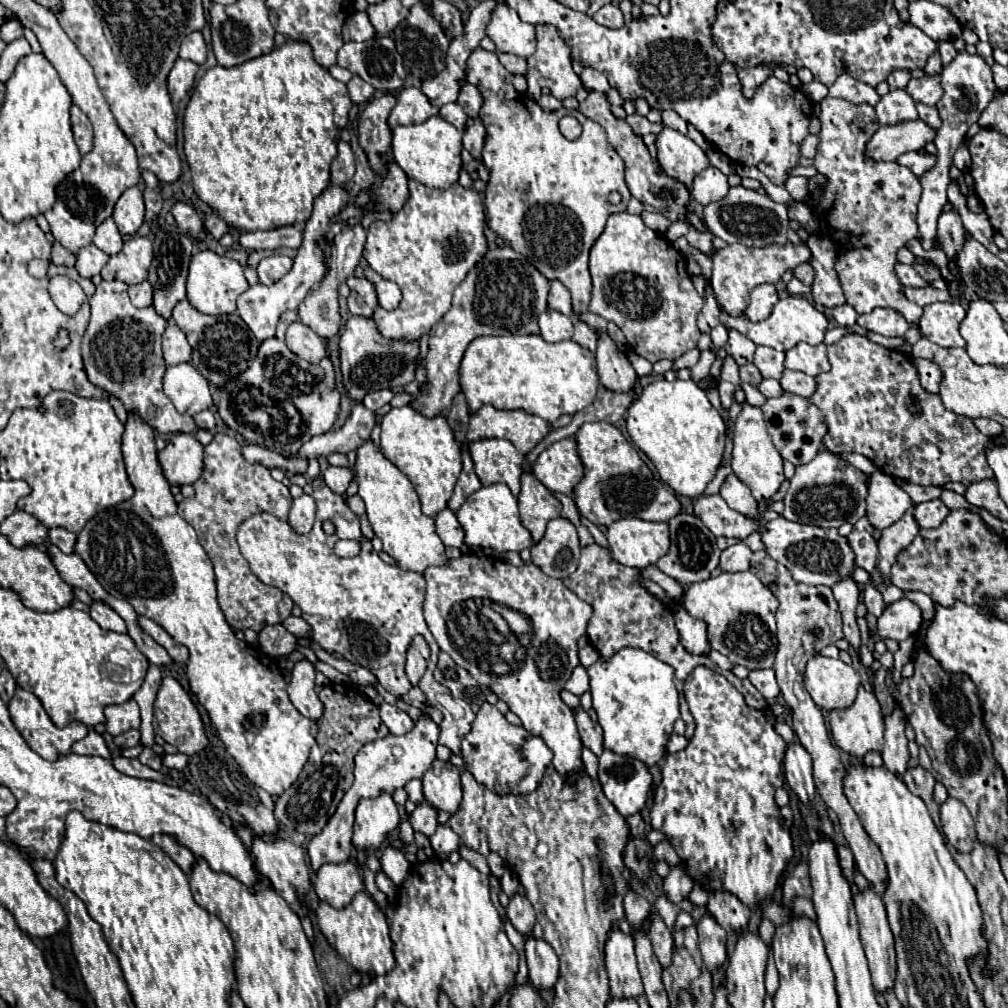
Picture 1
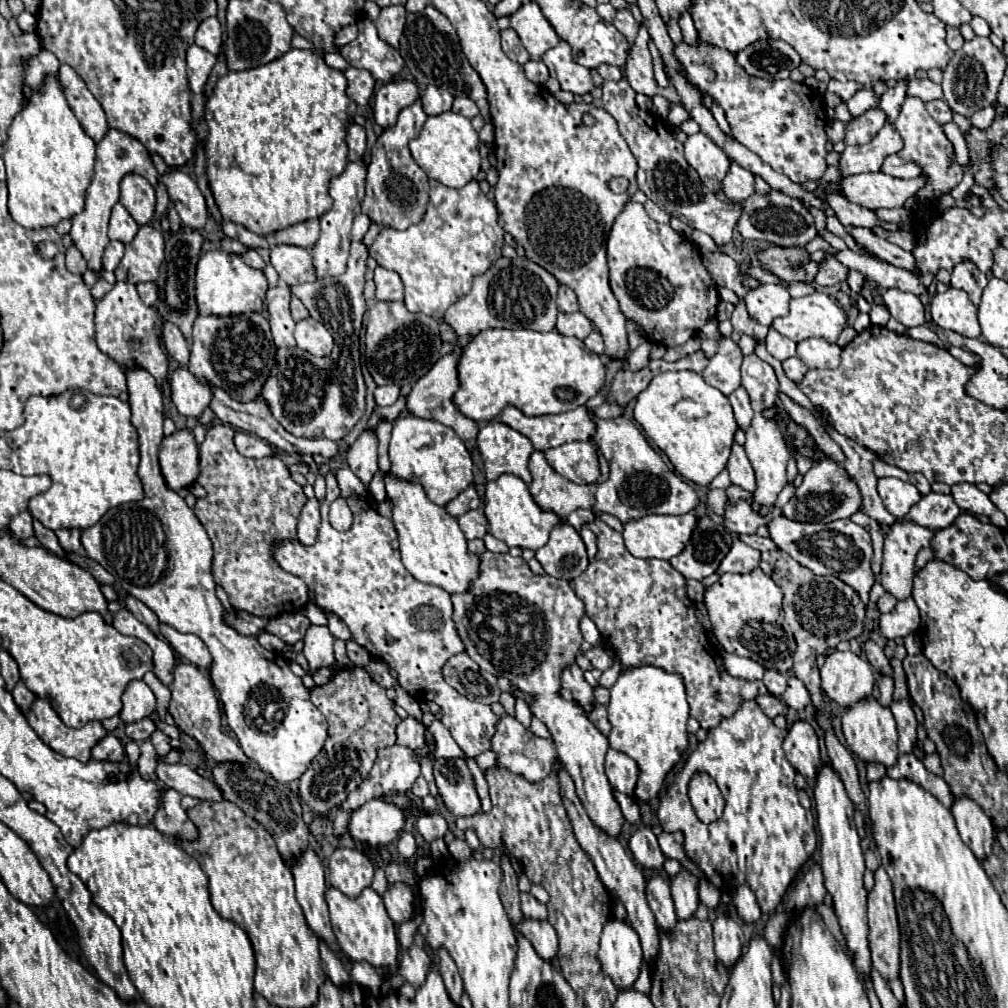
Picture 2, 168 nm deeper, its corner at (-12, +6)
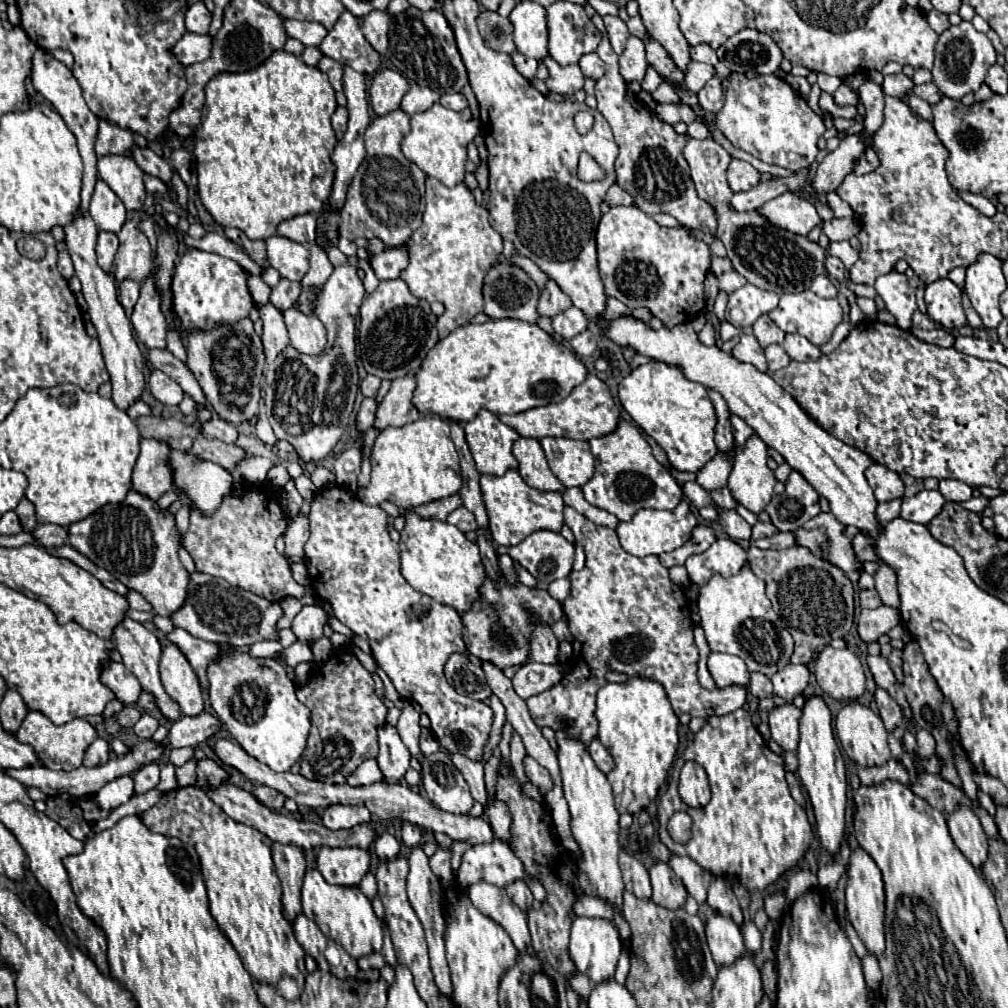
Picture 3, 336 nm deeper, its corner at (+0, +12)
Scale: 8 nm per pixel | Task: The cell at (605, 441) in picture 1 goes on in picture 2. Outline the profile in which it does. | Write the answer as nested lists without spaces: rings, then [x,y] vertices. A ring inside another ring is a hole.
[[[624,416],[598,420],[594,442],[610,464],[610,478],[598,484],[594,510],[608,512],[626,524],[648,514],[686,514],[698,506],[696,490],[664,464],[660,454],[648,444],[634,422]]]

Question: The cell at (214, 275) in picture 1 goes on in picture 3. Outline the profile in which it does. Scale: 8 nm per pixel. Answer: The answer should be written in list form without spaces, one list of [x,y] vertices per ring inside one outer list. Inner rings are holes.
[[[194,248],[188,250],[176,264],[172,278],[172,300],[182,332],[192,328],[214,328],[220,322],[238,322],[240,318],[248,316],[250,308],[254,306],[244,268],[240,268],[234,260]]]

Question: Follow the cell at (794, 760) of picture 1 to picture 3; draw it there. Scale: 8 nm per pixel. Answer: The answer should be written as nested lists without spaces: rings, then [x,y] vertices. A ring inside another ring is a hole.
[[[794,704],[776,706],[770,712],[770,732],[782,752],[796,752],[798,748],[798,722],[802,712]]]

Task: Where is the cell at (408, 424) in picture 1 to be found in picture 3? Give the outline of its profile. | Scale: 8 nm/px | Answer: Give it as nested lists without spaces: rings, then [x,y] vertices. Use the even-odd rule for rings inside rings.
[[[424,414],[418,422],[406,426],[384,428],[372,450],[372,478],[356,496],[368,506],[394,502],[398,508],[416,508],[420,504],[452,496],[460,490],[460,464],[456,448],[450,440],[448,422],[436,414]]]

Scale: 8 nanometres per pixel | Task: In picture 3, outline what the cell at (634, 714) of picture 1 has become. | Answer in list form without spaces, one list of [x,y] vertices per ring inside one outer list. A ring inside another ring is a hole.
[[[632,676],[626,682],[606,682],[598,690],[596,700],[596,718],[600,722],[598,738],[608,748],[608,752],[614,756],[614,770],[608,774],[608,782],[612,784],[616,808],[618,812],[638,812],[648,802],[652,802],[658,794],[658,788],[664,784],[666,774],[674,762],[676,750],[678,750],[678,716],[674,714],[670,700],[666,698],[666,690],[660,682],[644,676]],[[624,790],[632,790],[632,802],[624,802]]]

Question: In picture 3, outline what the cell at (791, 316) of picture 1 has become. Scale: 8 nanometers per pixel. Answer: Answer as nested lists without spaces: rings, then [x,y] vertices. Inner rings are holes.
[[[804,290],[804,292],[798,292],[798,294],[784,294],[780,298],[778,308],[772,310],[768,316],[776,322],[776,326],[780,330],[784,330],[784,332],[798,332],[798,334],[806,336],[812,344],[822,346],[822,344],[826,344],[830,340],[834,328],[842,322],[842,308],[840,308],[836,298],[826,300],[826,298],[816,296],[810,290]]]

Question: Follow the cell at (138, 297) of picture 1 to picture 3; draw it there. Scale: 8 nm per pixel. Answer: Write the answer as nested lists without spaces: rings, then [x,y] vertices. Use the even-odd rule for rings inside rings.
[[[122,280],[118,286],[120,292],[120,302],[124,308],[132,308],[138,300],[138,292],[140,292],[140,284],[136,280]]]

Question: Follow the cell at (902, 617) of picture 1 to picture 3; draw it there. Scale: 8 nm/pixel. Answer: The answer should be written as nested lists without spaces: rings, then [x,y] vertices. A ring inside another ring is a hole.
[[[880,606],[874,610],[862,610],[858,616],[858,634],[864,642],[876,642],[882,634],[900,624],[900,610]]]

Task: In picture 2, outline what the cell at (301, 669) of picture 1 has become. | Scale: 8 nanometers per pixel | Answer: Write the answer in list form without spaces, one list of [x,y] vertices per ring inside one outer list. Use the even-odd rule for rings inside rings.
[[[310,626],[304,636],[304,656],[310,664],[310,674],[314,674],[316,668],[320,666],[330,666],[334,664],[334,636],[330,634],[328,626]]]

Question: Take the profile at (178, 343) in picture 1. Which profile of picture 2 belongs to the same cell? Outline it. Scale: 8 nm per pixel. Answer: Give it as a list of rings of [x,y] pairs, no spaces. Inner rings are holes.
[[[164,322],[162,324],[162,342],[168,350],[168,354],[180,364],[180,366],[186,366],[188,364],[188,358],[190,358],[190,348],[188,348],[188,342],[186,338],[182,336],[182,332],[178,332],[178,328],[170,322]]]

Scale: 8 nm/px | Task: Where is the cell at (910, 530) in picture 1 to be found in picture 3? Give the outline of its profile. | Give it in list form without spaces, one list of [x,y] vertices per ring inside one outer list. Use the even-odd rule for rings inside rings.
[[[878,562],[878,564],[880,564],[880,568],[874,574],[876,590],[886,606],[898,608],[900,598],[898,598],[898,590],[896,590],[896,582],[894,582],[894,570],[890,570],[890,566],[886,566],[886,562]]]

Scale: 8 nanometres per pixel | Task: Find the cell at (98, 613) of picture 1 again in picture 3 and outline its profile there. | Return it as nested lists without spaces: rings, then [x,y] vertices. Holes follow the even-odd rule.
[[[122,618],[122,622],[114,628],[114,644],[116,644],[116,650],[122,654],[122,662],[124,666],[140,680],[142,688],[150,694],[154,694],[156,698],[156,704],[158,708],[162,710],[162,714],[168,718],[168,720],[178,720],[182,714],[180,714],[180,708],[176,702],[172,702],[172,698],[166,694],[162,682],[160,682],[160,674],[158,674],[158,664],[160,664],[160,656],[162,656],[162,646],[158,642],[158,638],[146,628],[142,626],[140,622],[134,622],[132,618]]]

